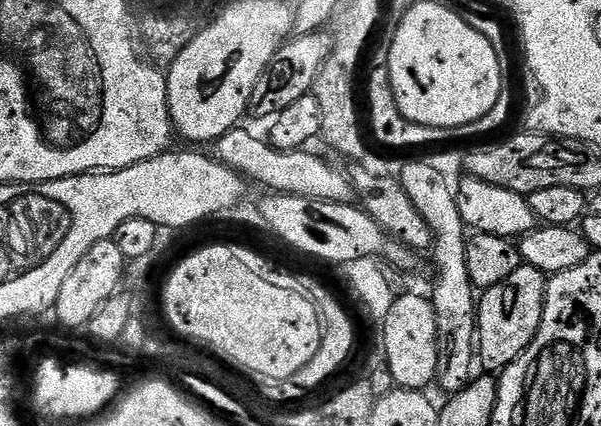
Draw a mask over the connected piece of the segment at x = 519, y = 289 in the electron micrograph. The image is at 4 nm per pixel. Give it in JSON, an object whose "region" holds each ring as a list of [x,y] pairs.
{"region":[[[522,263],[521,268],[519,270],[515,270],[515,274],[511,274],[511,278],[507,278],[507,282],[503,282],[502,284],[500,284],[499,286],[495,286],[494,288],[484,289],[483,295],[480,297],[479,303],[477,305],[477,343],[479,345],[479,364],[480,367],[481,364],[483,367],[485,367],[482,369],[484,369],[486,373],[500,374],[504,372],[506,366],[508,366],[511,362],[515,362],[531,346],[531,342],[535,338],[535,334],[539,330],[539,326],[541,325],[541,319],[543,318],[546,283],[546,273],[540,272],[539,270],[535,270],[530,264]]]}

